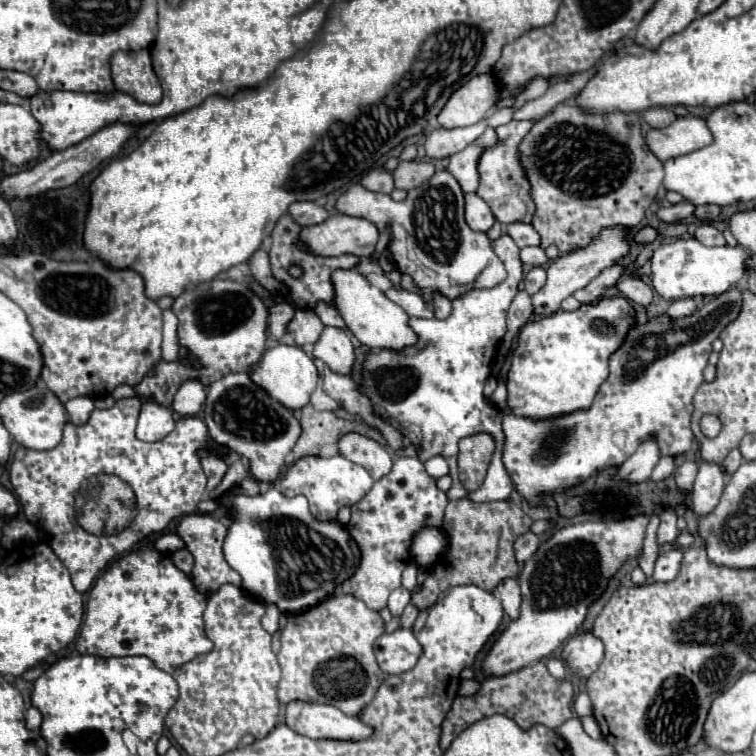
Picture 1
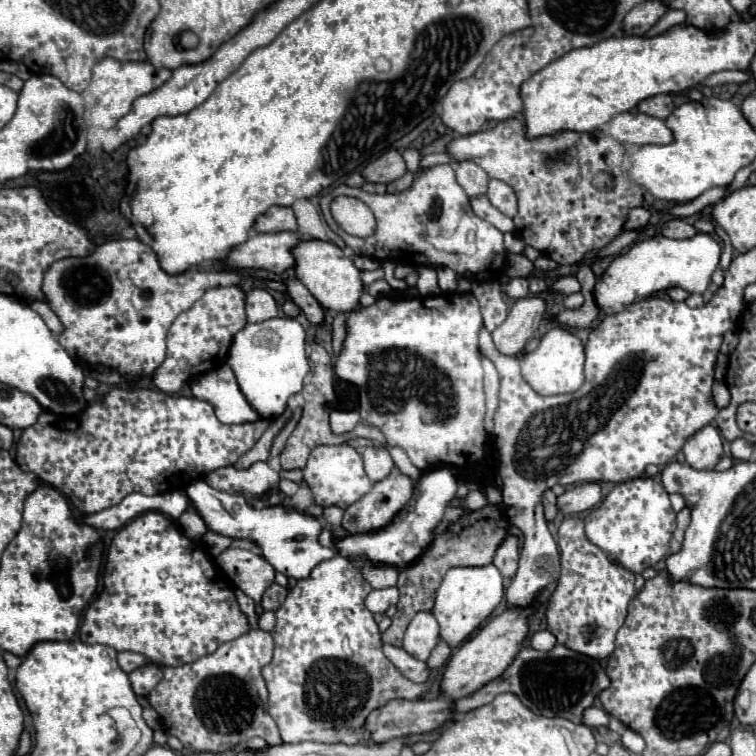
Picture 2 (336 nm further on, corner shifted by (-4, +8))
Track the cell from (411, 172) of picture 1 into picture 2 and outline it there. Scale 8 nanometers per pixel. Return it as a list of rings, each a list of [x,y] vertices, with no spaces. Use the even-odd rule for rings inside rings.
[[[389,149],[377,161],[369,163],[361,171],[361,175],[365,177],[365,181],[369,181],[369,183],[385,183],[385,185],[391,183],[391,181],[395,181],[395,179],[399,179],[405,173],[407,173],[405,161],[403,161],[401,153],[395,151],[395,149]]]

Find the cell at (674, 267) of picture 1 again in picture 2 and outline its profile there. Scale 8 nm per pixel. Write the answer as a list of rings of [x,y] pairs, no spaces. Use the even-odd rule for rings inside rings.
[[[697,233],[691,239],[669,239],[655,235],[651,239],[635,243],[625,255],[611,261],[605,273],[595,283],[595,303],[607,313],[621,313],[635,299],[645,299],[653,293],[667,291],[669,287],[681,287],[689,293],[703,293],[711,283],[711,273],[719,267],[721,247],[713,235]]]

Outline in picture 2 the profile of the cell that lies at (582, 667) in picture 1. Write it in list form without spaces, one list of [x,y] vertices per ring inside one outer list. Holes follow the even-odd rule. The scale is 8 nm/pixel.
[[[569,517],[561,523],[557,545],[561,551],[561,577],[559,577],[557,587],[547,603],[547,611],[545,611],[547,631],[555,635],[557,643],[567,645],[569,649],[573,649],[577,653],[583,653],[583,655],[595,657],[595,659],[605,659],[615,649],[615,633],[619,631],[619,627],[623,625],[623,621],[627,617],[629,601],[635,597],[635,585],[633,585],[635,575],[631,571],[615,565],[613,561],[609,561],[609,557],[597,545],[589,543],[585,539],[583,521],[577,517]]]

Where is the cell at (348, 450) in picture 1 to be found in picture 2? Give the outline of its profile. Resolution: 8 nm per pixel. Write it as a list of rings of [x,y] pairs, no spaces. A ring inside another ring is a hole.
[[[367,447],[363,453],[363,461],[365,461],[365,473],[373,483],[385,479],[395,469],[395,463],[385,447]]]

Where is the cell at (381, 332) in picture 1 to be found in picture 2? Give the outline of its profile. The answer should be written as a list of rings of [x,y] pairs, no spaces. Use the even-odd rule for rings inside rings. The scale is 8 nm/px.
[[[309,239],[295,249],[295,275],[311,291],[311,295],[329,311],[349,313],[359,307],[359,297],[363,293],[363,283],[359,269],[349,257],[343,257],[343,251],[331,241]]]

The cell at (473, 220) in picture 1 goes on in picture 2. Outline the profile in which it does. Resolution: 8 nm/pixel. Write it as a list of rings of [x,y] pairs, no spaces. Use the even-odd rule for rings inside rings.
[[[461,161],[461,163],[457,163],[455,165],[455,173],[457,173],[457,183],[465,189],[465,193],[469,197],[487,193],[489,177],[487,177],[487,173],[479,165],[475,165],[475,161]]]

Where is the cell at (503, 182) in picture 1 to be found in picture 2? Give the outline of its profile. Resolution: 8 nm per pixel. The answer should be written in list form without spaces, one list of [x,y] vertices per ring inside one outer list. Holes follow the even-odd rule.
[[[491,179],[489,181],[489,189],[487,189],[487,199],[503,215],[507,215],[507,217],[515,217],[517,215],[517,199],[515,199],[513,189],[507,183],[503,183],[499,179]]]

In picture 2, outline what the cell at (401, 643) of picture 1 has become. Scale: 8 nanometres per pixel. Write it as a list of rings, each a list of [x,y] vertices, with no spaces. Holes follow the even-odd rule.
[[[419,611],[407,631],[405,631],[405,637],[403,637],[403,649],[413,655],[415,659],[421,659],[421,661],[427,661],[433,647],[437,645],[439,641],[439,625],[437,625],[437,619],[433,617],[433,613],[429,611]]]

